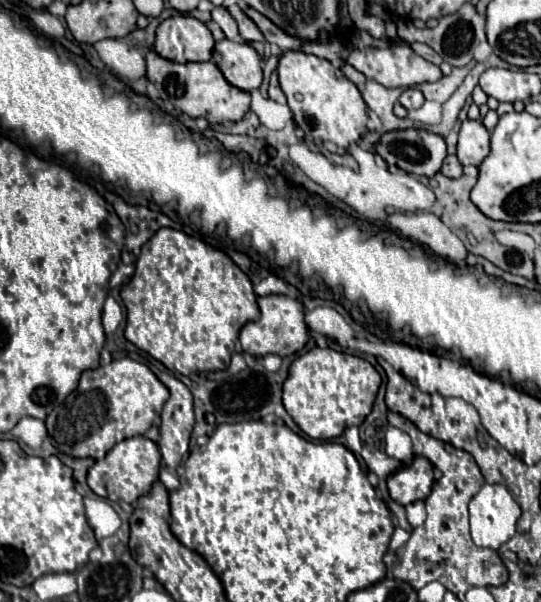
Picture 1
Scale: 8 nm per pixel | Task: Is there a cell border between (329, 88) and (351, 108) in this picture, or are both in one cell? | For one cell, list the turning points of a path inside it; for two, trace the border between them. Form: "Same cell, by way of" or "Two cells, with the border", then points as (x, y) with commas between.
Same cell, by way of (343, 94)

